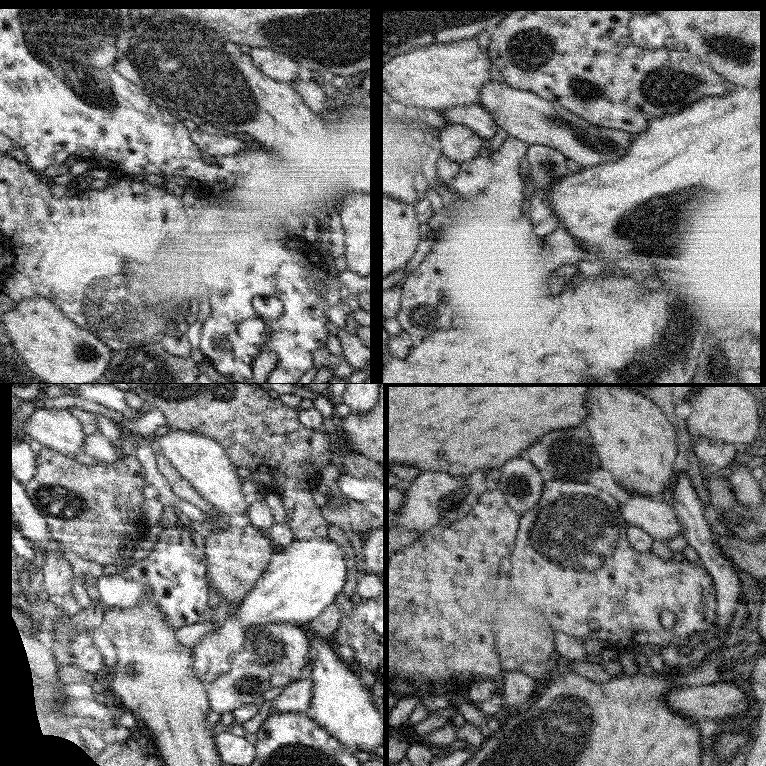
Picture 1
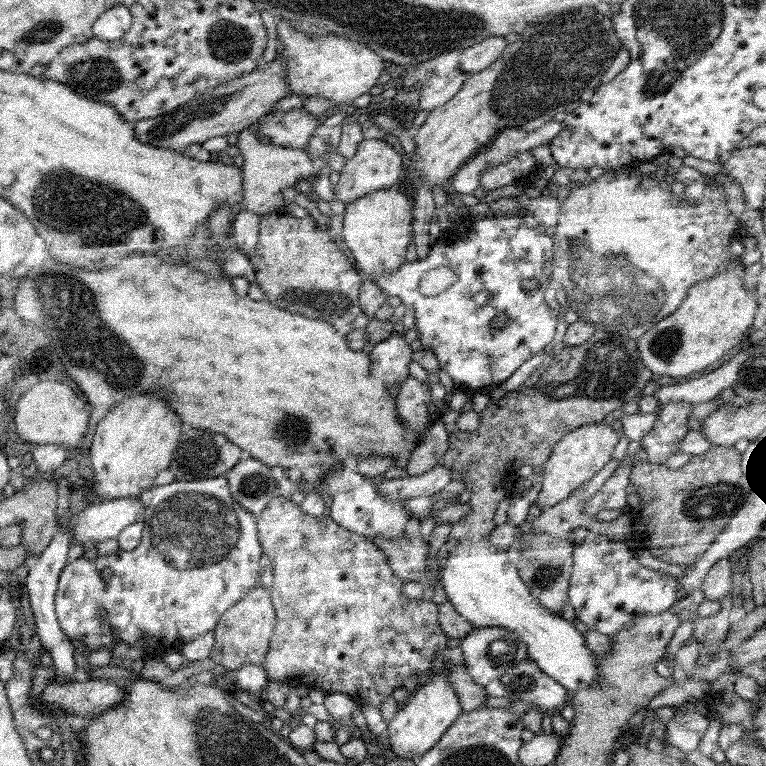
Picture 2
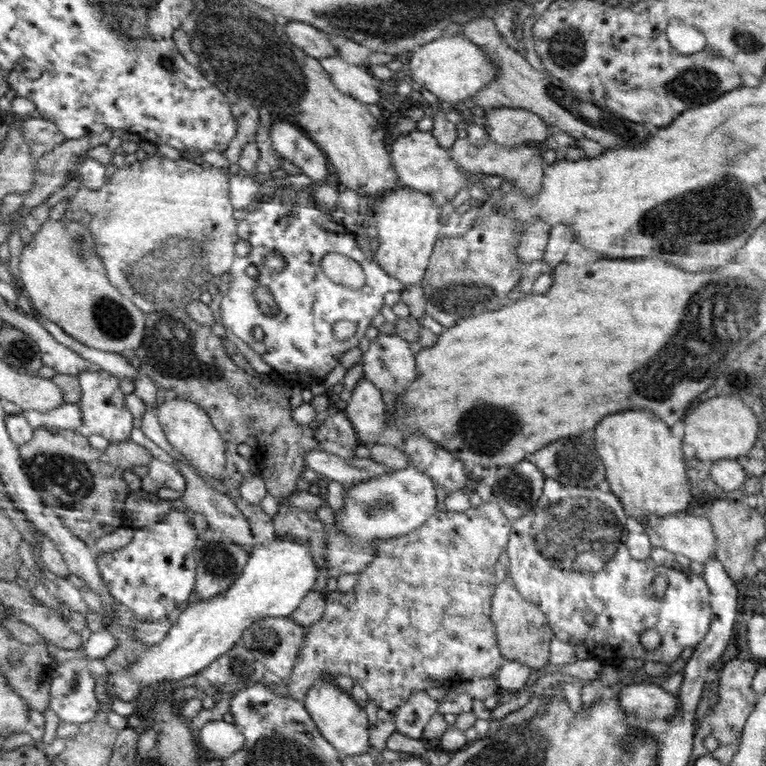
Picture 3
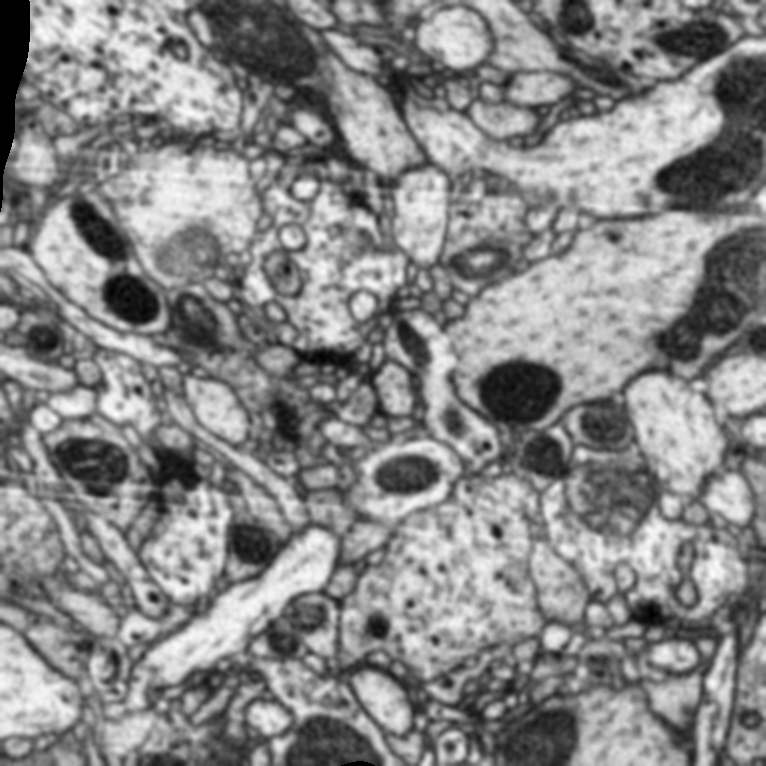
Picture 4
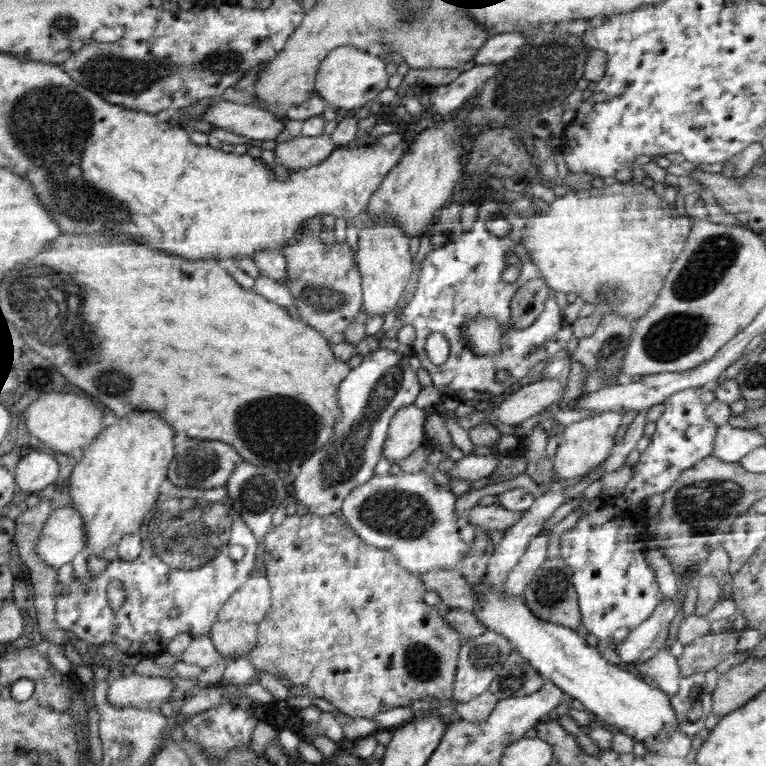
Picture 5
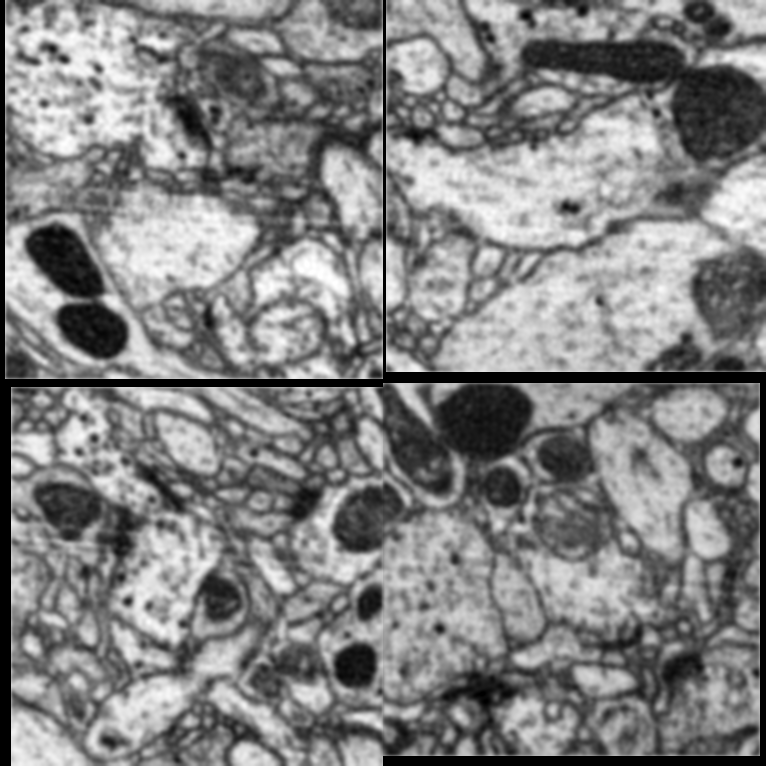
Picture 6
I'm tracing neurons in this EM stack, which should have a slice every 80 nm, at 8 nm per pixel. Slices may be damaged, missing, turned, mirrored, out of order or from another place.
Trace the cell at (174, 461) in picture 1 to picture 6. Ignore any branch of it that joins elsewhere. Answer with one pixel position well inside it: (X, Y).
(188, 444)

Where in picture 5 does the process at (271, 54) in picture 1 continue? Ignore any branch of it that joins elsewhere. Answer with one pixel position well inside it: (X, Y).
(497, 48)

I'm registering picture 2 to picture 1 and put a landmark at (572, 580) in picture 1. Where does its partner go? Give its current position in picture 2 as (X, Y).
(198, 577)

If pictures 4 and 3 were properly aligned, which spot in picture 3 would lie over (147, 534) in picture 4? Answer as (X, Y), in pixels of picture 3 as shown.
(114, 551)

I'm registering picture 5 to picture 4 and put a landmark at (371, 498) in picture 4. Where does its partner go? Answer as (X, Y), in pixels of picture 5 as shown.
(429, 536)

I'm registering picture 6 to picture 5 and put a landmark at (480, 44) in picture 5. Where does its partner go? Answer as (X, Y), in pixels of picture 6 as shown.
(290, 39)

